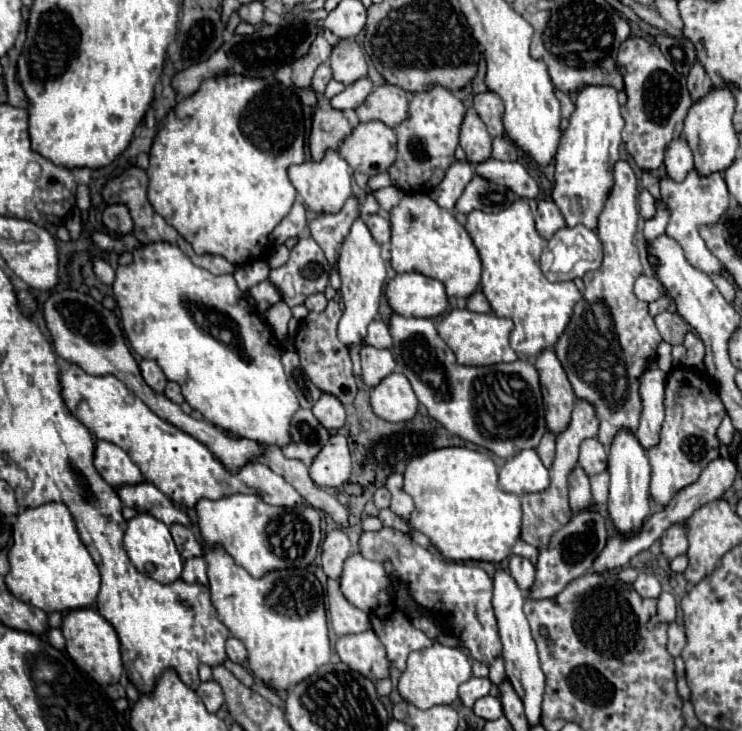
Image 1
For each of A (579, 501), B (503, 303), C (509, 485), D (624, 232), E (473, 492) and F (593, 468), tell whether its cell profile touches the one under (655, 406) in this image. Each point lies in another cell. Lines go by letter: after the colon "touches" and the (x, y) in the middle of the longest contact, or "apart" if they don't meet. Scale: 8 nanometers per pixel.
A: apart
B: apart
C: apart
D: touches (640, 395)
E: apart
F: apart

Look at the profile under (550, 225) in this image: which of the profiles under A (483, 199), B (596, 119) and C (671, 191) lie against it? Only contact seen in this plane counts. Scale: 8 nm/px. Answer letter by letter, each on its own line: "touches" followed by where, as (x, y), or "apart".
A: apart
B: touches (559, 209)
C: apart

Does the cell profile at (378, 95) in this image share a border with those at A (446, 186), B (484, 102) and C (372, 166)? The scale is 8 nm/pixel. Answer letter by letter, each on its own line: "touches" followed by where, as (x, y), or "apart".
A: apart
B: apart
C: touches (379, 121)

